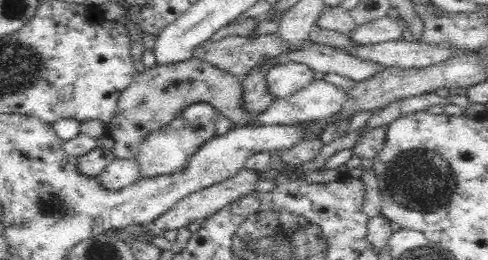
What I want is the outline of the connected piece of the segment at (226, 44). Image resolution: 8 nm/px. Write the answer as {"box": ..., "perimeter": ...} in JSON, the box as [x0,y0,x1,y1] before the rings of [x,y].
{"box":[194,33,298,78],"perimeter":[[[275,33],[274,35],[261,36],[258,38],[239,36],[228,37],[219,43],[212,43],[211,41],[208,41],[202,46],[199,46],[199,49],[194,53],[194,58],[210,63],[218,69],[222,68],[222,71],[228,72],[229,74],[234,74],[241,78],[248,74],[250,68],[254,67],[260,59],[277,57],[280,53],[290,51],[298,51],[298,49],[288,50],[288,48],[280,42],[278,33]]]}

